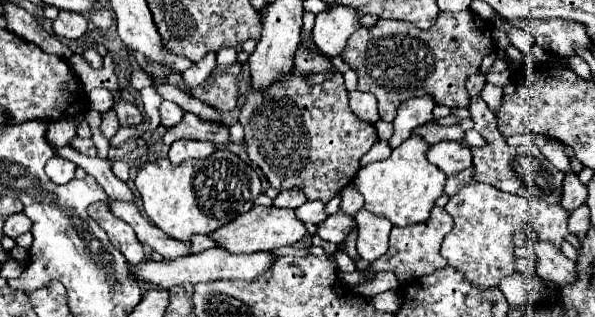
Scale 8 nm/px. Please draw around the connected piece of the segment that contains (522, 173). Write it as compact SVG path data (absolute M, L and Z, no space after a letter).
M475 95L467 107L471 111L471 119L475 123L475 131L483 135L487 141L485 147L473 149L473 169L477 175L477 181L489 183L495 189L517 193L517 195L529 195L537 199L547 199L549 203L559 203L561 201L561 187L563 187L563 173L553 167L543 153L539 151L537 145L523 145L523 147L511 147L507 145L505 137L497 131L497 121L493 111L487 107L487 103Z

